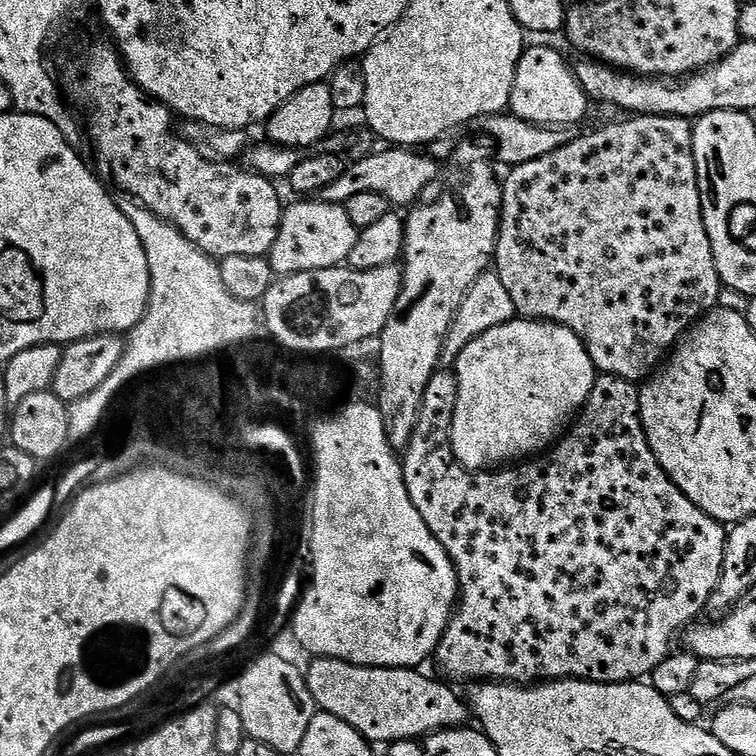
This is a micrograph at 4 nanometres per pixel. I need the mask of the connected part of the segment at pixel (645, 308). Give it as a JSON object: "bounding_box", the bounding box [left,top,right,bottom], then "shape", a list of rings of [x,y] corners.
{"bounding_box":[494,115,722,382],"shape":[[[633,115],[631,118],[624,118],[621,124],[608,124],[597,132],[588,132],[585,136],[577,135],[576,139],[561,149],[536,161],[513,167],[508,172],[509,176],[503,177],[504,193],[500,207],[500,233],[496,239],[494,271],[510,294],[517,317],[525,320],[549,320],[551,324],[561,324],[578,334],[580,341],[588,348],[597,373],[633,382],[643,381],[661,363],[662,357],[680,337],[701,316],[707,316],[720,303],[722,285],[714,266],[706,222],[702,222],[702,198],[698,190],[692,130],[693,125],[683,116]]]}

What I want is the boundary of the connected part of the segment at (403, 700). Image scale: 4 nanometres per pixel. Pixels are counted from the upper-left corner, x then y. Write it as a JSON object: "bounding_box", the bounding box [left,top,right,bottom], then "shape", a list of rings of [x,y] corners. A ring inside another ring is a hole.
{"bounding_box":[306,656,469,746],"shape":[[[325,656],[311,662],[313,664],[306,668],[306,679],[317,709],[334,714],[334,718],[342,718],[342,722],[354,726],[354,730],[358,730],[358,734],[362,734],[369,742],[377,740],[381,746],[387,746],[393,740],[419,741],[430,732],[438,732],[442,728],[462,728],[469,723],[469,705],[460,701],[459,694],[452,689],[455,687],[443,679],[431,680],[423,676],[423,671],[410,668],[363,668]]]}

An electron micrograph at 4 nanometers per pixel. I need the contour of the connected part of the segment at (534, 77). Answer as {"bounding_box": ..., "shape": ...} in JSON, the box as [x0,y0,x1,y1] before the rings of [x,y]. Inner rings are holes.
{"bounding_box":[510,42,590,126],"shape":[[[540,42],[537,48],[525,47],[522,58],[518,62],[518,70],[514,74],[510,112],[513,116],[524,119],[528,123],[545,126],[576,126],[590,107],[588,95],[582,90],[573,65],[564,61],[564,56],[558,49],[547,48],[544,44],[547,43]]]}

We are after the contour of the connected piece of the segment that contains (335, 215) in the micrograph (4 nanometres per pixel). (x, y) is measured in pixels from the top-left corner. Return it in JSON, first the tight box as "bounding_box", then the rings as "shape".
{"bounding_box":[270,198,358,277],"shape":[[[304,198],[296,203],[300,204],[292,204],[289,208],[287,205],[283,209],[278,238],[270,253],[272,269],[277,277],[341,267],[350,250],[354,250],[358,235],[354,222],[350,222],[350,214],[346,214],[339,204],[326,204],[316,198]]]}

